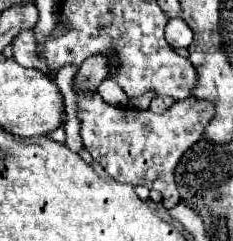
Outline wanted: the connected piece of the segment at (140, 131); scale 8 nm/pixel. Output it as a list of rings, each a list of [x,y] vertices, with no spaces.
[[[78,91],[78,117],[82,121],[82,141],[94,159],[104,167],[104,171],[122,183],[144,185],[148,189],[156,189],[162,193],[162,203],[166,209],[172,209],[180,203],[174,171],[180,157],[200,139],[202,129],[210,123],[214,115],[214,107],[206,105],[206,101],[198,101],[188,97],[184,101],[176,101],[162,115],[152,113],[150,109],[134,109],[134,107],[112,107],[104,103],[104,99],[94,93],[86,95]]]

